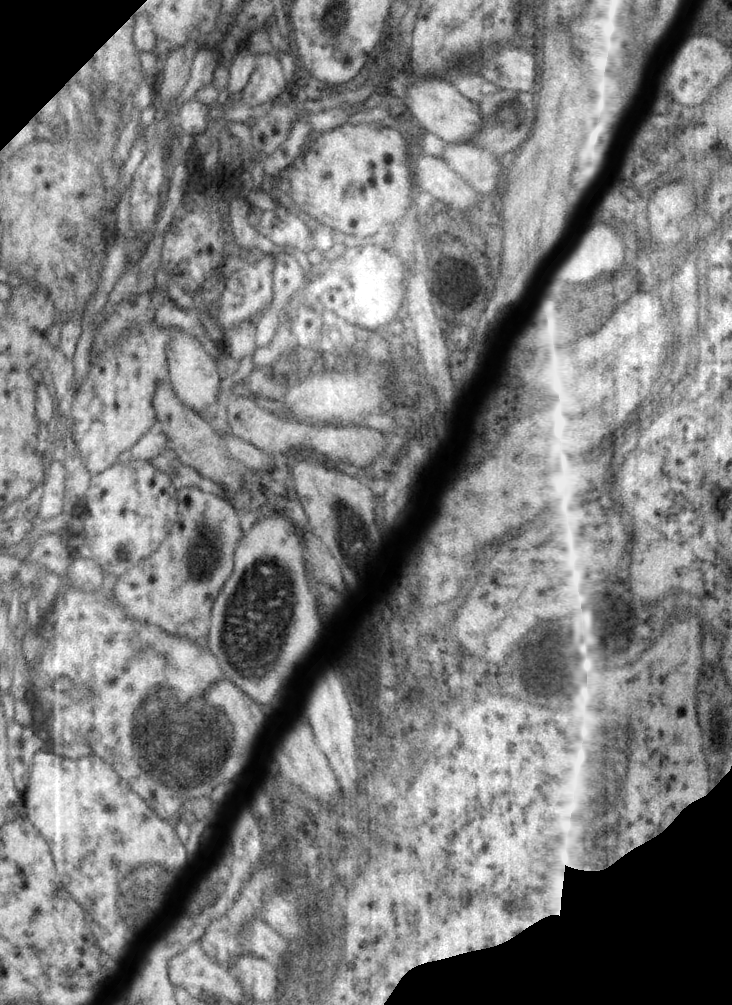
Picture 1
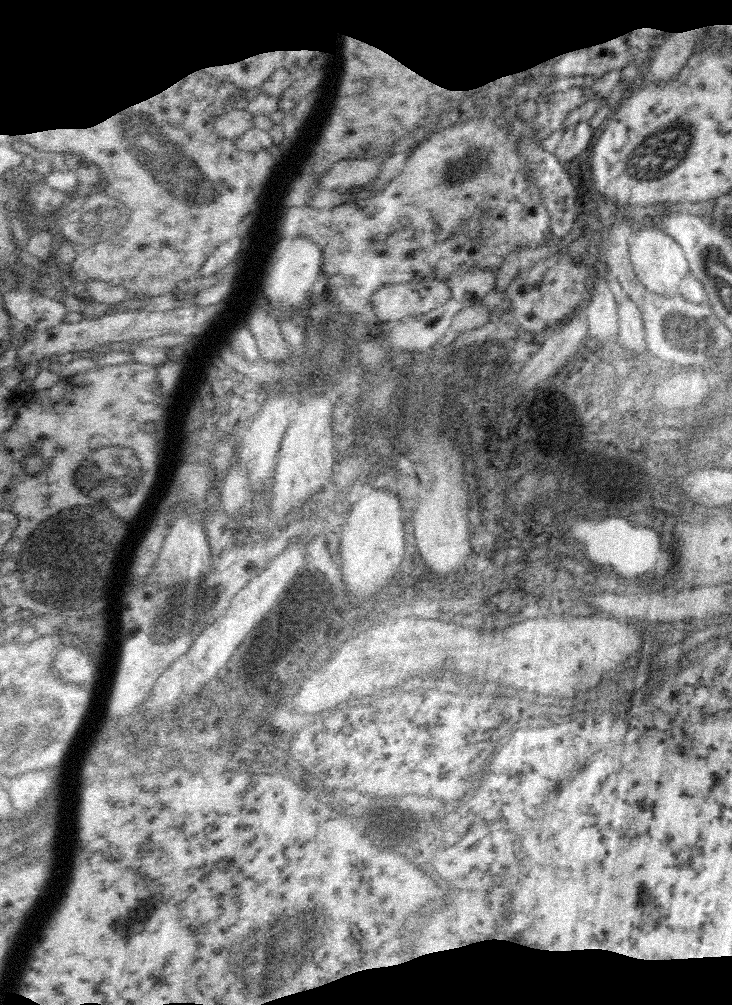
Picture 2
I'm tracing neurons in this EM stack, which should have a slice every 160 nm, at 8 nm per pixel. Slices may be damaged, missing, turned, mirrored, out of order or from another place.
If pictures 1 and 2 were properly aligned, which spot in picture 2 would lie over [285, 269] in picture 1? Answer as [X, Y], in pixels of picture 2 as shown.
[440, 306]

